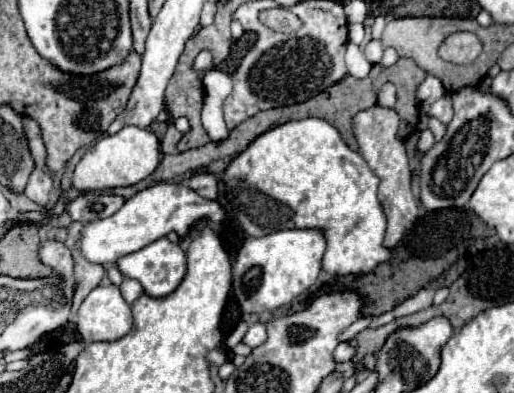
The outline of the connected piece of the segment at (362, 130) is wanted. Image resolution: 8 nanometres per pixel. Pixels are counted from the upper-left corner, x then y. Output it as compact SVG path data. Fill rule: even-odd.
M379 105L359 111L353 119L353 129L359 145L359 155L367 161L369 169L381 179L379 183L379 201L385 207L387 213L387 233L385 233L385 247L393 249L403 235L413 227L417 219L417 199L411 193L411 169L407 161L407 151L401 139L397 139L397 127L399 127L399 115L395 109L383 109Z

